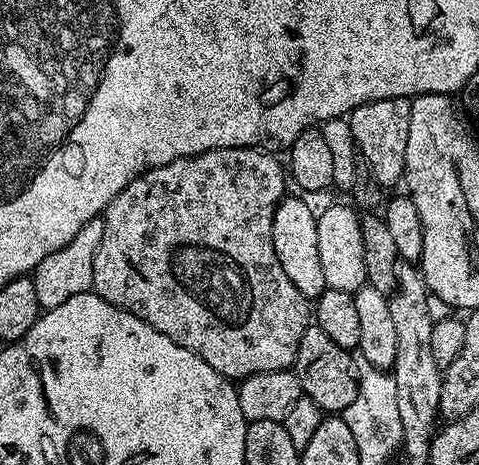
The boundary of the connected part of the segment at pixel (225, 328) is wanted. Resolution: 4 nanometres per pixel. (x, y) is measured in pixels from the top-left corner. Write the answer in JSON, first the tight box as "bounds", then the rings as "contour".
{"bounds":[92,147,311,379],"contour":[[[260,147],[247,149],[212,149],[206,153],[196,153],[194,157],[180,157],[166,165],[154,169],[146,169],[136,177],[119,195],[113,197],[103,214],[103,243],[99,243],[99,251],[95,251],[95,275],[92,292],[99,294],[107,303],[120,309],[126,309],[139,319],[143,319],[155,331],[167,335],[179,347],[191,351],[203,358],[216,373],[222,373],[230,379],[244,379],[256,373],[289,369],[297,360],[299,339],[303,339],[303,331],[311,324],[310,302],[301,294],[299,287],[287,279],[287,271],[283,271],[283,263],[279,263],[279,255],[273,242],[273,220],[278,205],[285,200],[287,190],[287,169],[272,152]]]}

